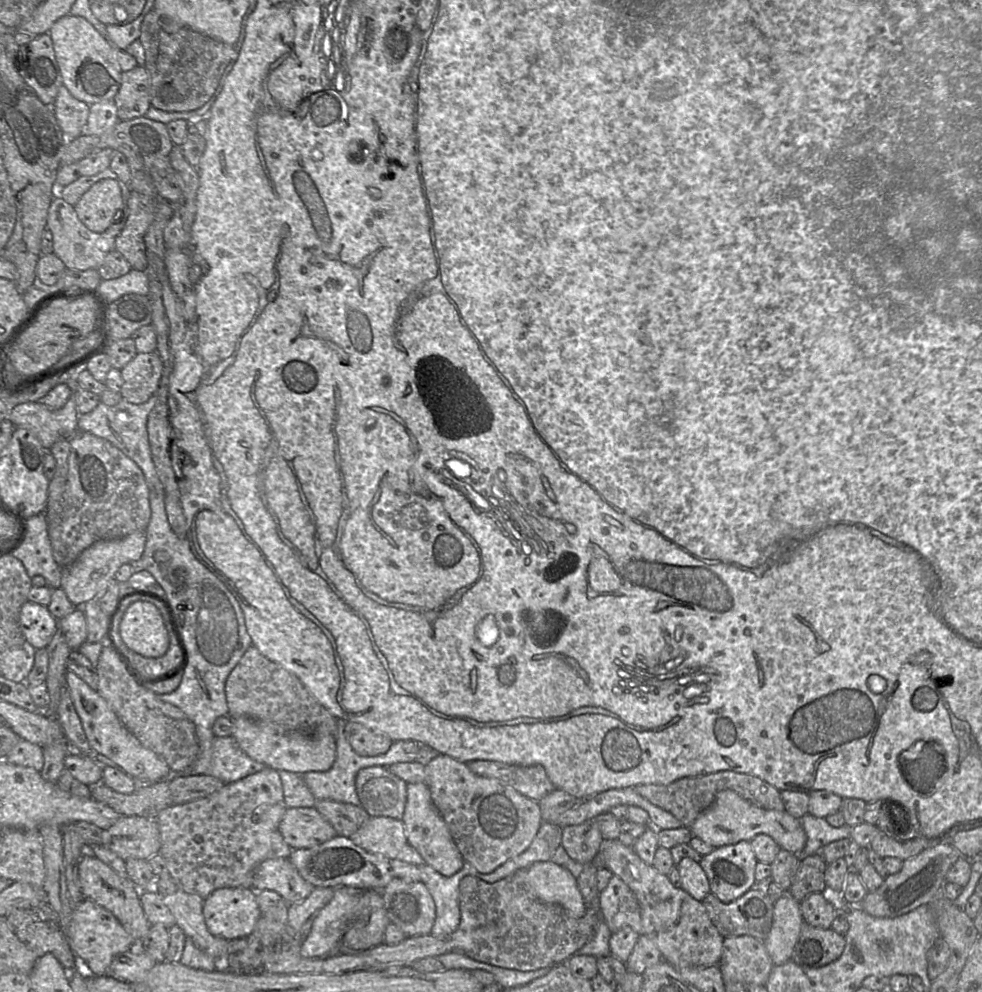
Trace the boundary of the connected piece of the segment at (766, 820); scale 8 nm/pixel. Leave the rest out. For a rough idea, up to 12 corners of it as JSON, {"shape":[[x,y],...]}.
{"shape":[[734,790],[689,829],[714,848],[767,834],[801,856],[807,841],[799,819],[758,807]]}

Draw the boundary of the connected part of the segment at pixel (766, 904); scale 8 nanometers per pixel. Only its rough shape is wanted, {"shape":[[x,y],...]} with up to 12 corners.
{"shape":[[754,886],[729,903],[702,900],[723,938],[764,941],[773,902]]}

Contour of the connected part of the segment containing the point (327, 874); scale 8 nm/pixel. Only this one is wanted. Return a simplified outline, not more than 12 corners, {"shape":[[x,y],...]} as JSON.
{"shape":[[338,834],[288,859],[314,887],[381,892],[417,865]]}

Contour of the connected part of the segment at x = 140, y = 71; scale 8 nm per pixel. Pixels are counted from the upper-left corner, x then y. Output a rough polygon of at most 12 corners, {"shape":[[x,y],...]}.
{"shape":[[144,66],[122,72],[113,101],[119,120],[151,106]]}

